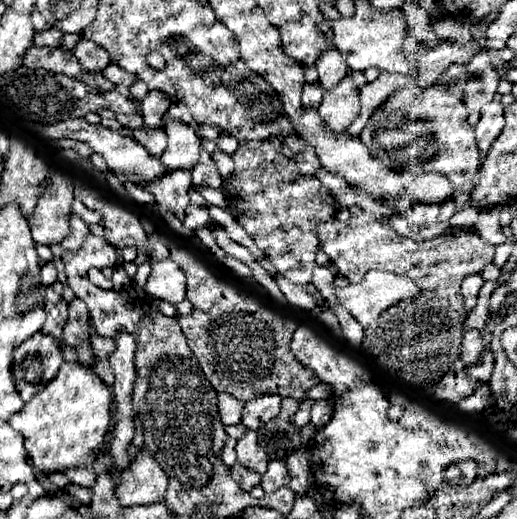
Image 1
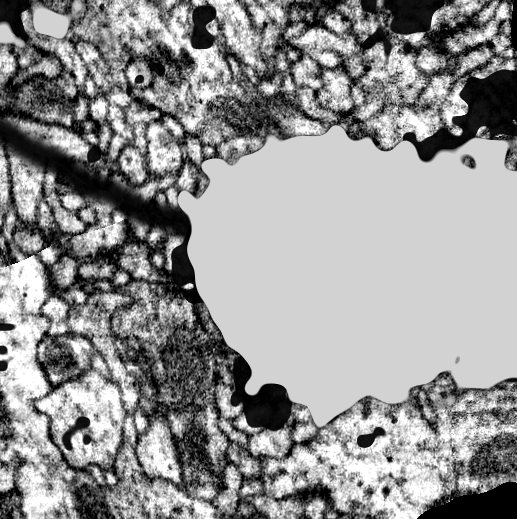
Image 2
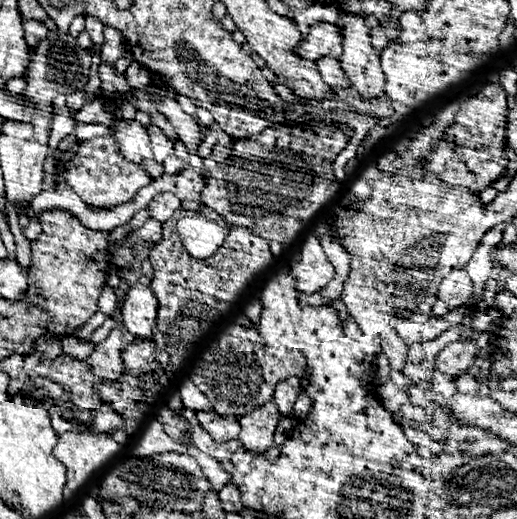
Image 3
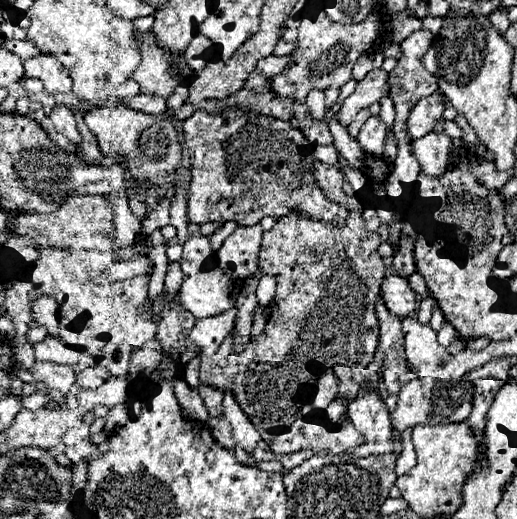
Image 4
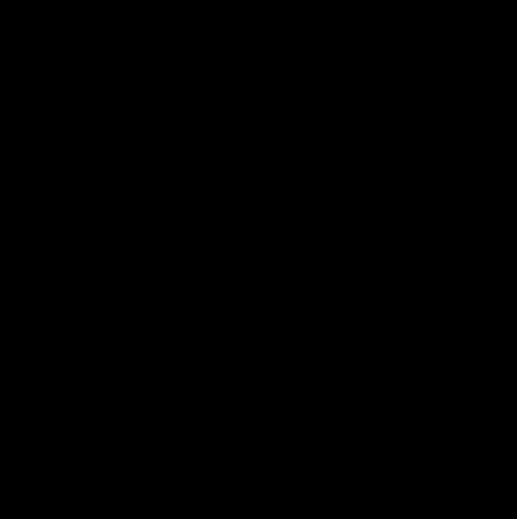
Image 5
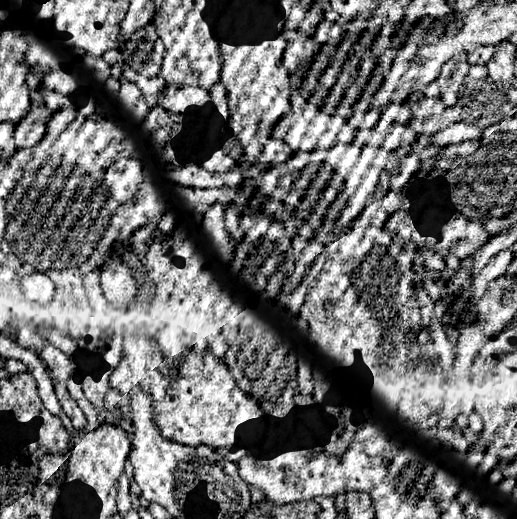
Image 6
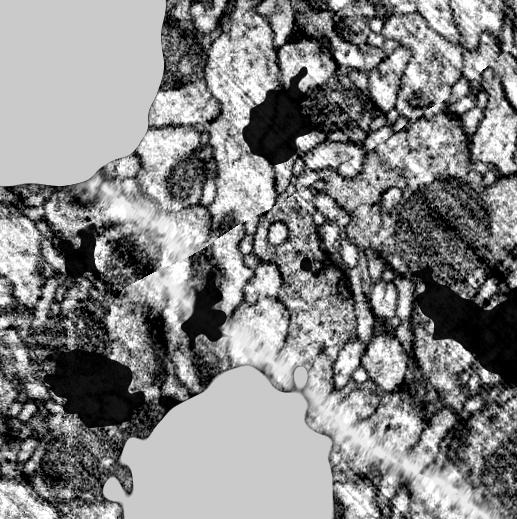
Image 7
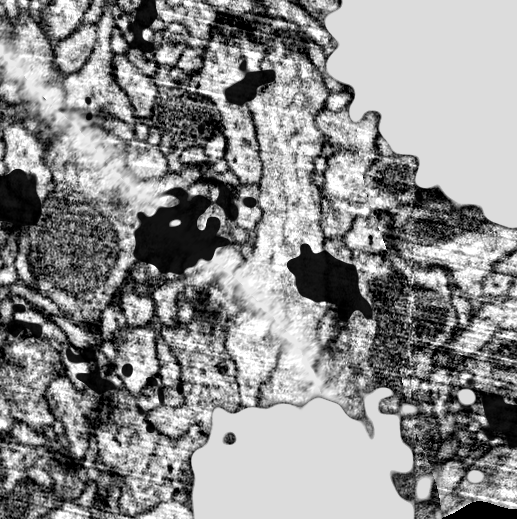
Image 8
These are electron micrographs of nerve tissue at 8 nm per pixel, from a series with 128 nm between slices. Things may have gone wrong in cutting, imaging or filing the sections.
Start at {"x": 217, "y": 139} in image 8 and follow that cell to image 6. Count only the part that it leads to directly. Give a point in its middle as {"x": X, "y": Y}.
{"x": 191, "y": 177}

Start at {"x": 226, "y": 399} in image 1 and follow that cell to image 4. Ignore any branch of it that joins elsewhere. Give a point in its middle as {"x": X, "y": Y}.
{"x": 326, "y": 388}

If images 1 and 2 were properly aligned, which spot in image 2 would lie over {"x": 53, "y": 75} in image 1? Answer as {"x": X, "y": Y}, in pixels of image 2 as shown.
{"x": 50, "y": 66}

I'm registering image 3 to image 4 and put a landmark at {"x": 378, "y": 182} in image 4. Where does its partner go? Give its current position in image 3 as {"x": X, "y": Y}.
{"x": 151, "y": 194}

